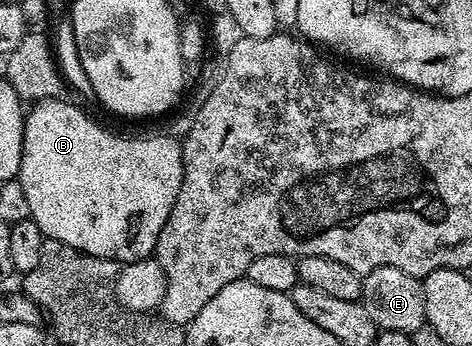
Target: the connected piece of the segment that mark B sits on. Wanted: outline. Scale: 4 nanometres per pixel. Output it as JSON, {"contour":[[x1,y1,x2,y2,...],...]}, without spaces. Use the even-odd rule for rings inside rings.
{"contour":[[65,99,40,100,30,109,33,110,25,113,19,180,23,191,27,194,30,218,38,224,42,236,50,241,67,243,67,247,75,247,87,255,99,255,118,263,141,261,150,256,156,250,159,231,163,231,163,223,167,223,167,215,171,215,171,207,175,207,175,199,183,183,182,142,178,138,176,141,173,137,116,137,115,134,108,133,103,126,96,125,83,110,68,105]]}

